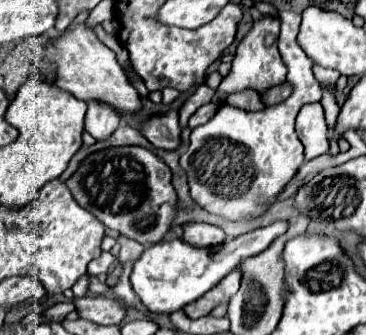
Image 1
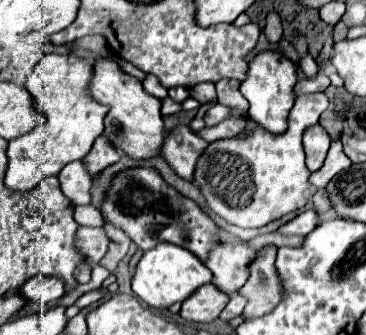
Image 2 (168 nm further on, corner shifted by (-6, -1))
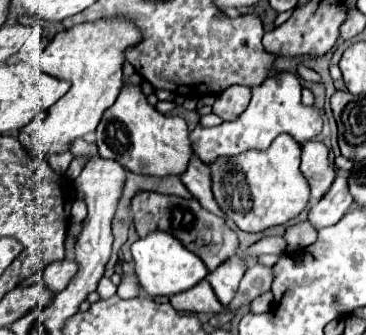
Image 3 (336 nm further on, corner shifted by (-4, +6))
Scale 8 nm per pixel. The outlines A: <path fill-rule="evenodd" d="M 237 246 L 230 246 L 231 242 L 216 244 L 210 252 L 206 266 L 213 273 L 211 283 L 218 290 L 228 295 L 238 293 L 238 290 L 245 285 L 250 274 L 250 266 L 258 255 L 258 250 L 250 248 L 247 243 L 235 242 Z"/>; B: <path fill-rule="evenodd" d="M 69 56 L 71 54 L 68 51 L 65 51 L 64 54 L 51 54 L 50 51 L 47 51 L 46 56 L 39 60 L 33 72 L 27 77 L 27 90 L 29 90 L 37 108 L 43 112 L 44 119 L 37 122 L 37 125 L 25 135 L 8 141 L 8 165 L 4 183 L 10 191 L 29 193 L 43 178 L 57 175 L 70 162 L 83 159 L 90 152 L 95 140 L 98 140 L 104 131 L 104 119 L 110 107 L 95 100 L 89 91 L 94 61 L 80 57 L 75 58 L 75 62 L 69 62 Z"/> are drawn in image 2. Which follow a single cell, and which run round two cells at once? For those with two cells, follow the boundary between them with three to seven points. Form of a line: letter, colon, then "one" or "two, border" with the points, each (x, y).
A: one
B: one

